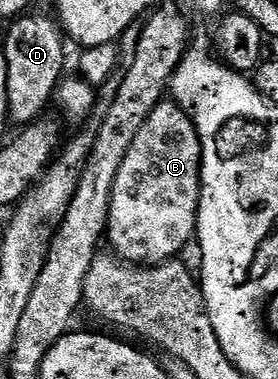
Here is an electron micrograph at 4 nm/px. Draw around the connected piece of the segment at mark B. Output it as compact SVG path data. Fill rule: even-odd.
M162 101L153 112L151 117L147 117L147 122L143 124L143 129L139 129L135 141L131 144L131 150L123 160L123 165L119 169L119 177L115 177L115 189L111 197L111 213L109 214L109 229L107 232L107 243L111 248L112 254L116 258L134 265L156 265L158 263L168 263L176 260L177 255L197 234L197 206L201 200L201 142L199 133L193 124L193 118L185 112L183 108L172 101Z

